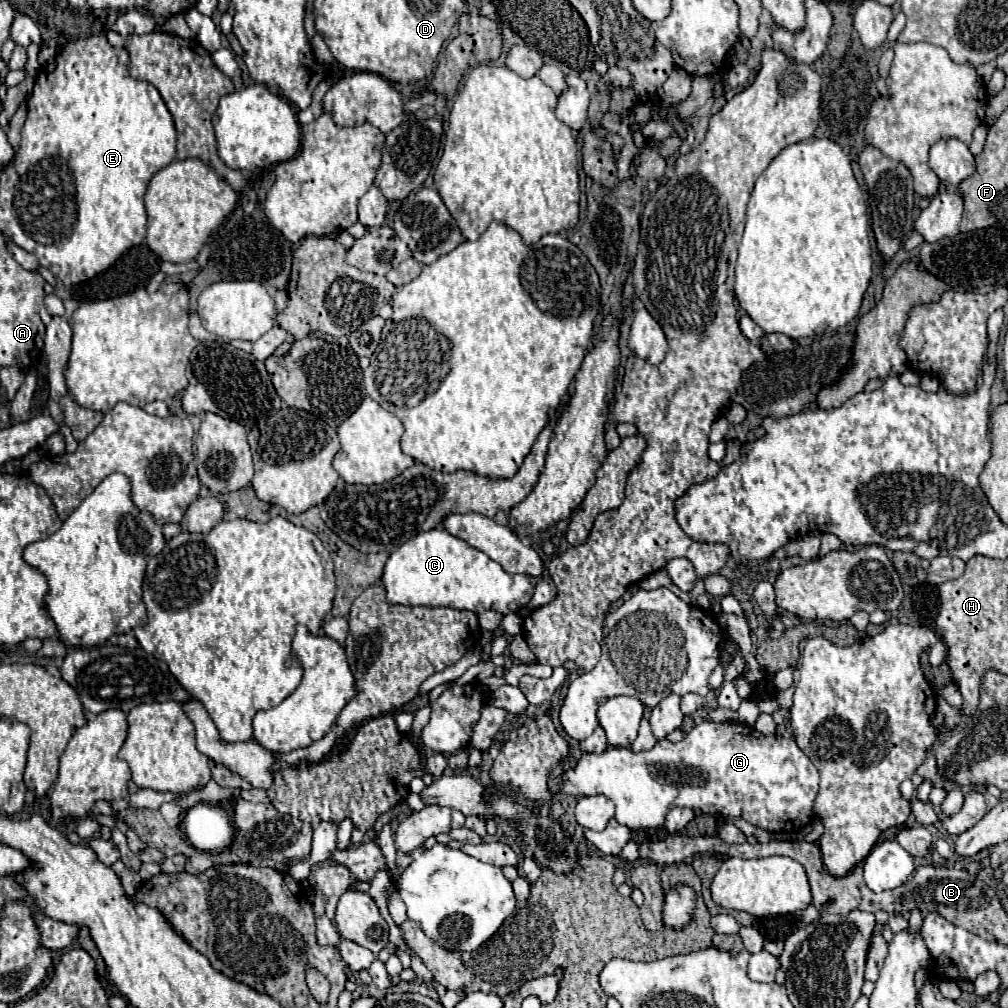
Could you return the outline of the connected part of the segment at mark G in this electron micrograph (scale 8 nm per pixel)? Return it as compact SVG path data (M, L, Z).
M704 721L704 723L698 723L688 735L684 741L680 743L672 743L672 741L658 741L650 751L640 751L640 753L634 753L632 749L628 747L608 747L602 755L594 755L594 753L586 753L582 755L582 759L578 761L578 765L570 771L564 773L564 791L568 795L576 795L576 797L584 797L584 795L606 795L614 801L616 805L616 821L620 825L626 825L630 829L656 829L656 827L662 827L664 825L664 817L668 813L668 809L674 805L678 807L692 807L694 811L702 811L702 813L710 813L710 815L722 815L726 819L732 819L732 817L742 817L746 819L748 823L752 823L754 827L760 827L760 829L766 829L766 831L794 831L796 827L800 829L802 825L808 825L814 817L812 813L812 803L816 799L816 793L818 793L818 769L812 765L812 761L800 751L800 747L796 745L794 739L784 739L780 735L762 735L758 733L754 727L750 725L740 725L740 723L716 723L716 721Z

